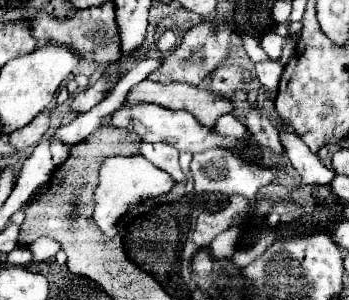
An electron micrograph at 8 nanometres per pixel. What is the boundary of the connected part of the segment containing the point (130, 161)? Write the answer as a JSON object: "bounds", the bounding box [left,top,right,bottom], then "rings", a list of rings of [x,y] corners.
{"bounds":[93,154,174,236],"rings":[[[141,154],[133,156],[111,156],[107,158],[101,168],[99,168],[99,186],[95,188],[93,200],[95,200],[95,210],[93,218],[95,224],[101,228],[105,236],[117,236],[119,220],[129,214],[135,206],[156,200],[158,197],[167,194],[174,185],[167,184],[167,173],[159,168],[155,168],[147,158]]]}

